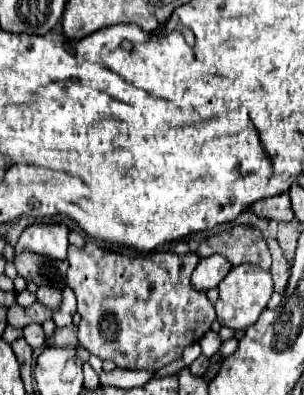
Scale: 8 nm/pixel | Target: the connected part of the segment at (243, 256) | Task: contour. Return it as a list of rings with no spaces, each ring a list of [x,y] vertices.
[[[234,226],[226,232],[206,238],[198,248],[198,256],[204,258],[212,254],[226,256],[232,262],[232,266],[248,262],[268,270],[272,262],[270,250],[262,232],[252,226]]]

